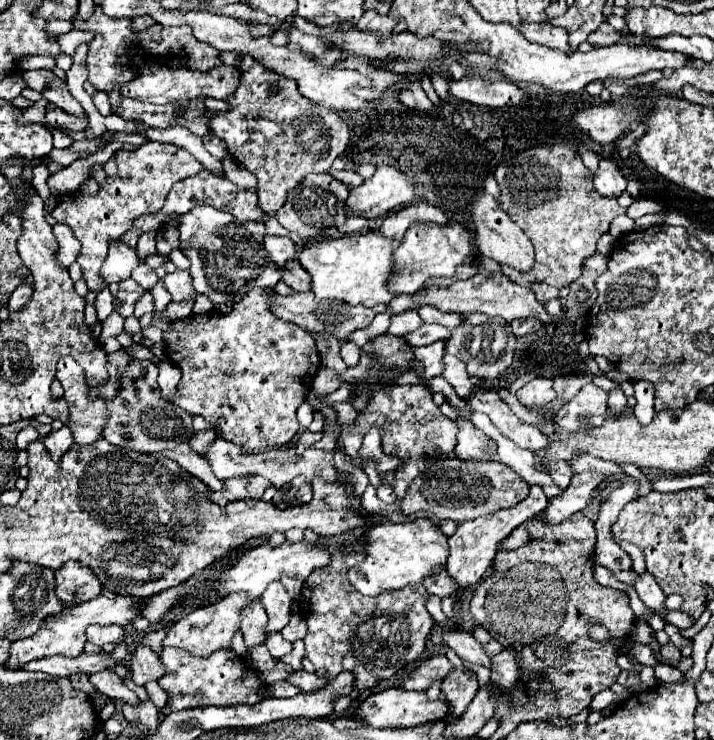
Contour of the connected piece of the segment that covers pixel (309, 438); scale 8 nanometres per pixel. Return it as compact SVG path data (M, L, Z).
M306 430L306 432L300 434L300 438L298 438L294 450L296 450L298 454L302 454L306 448L310 448L310 446L312 446L314 442L318 442L320 438L322 438L322 432L316 432L316 434L314 434L314 432L308 432L308 430Z

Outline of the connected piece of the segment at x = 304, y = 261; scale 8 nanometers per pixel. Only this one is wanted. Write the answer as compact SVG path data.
M380 232L354 234L344 238L324 238L316 242L308 242L298 254L298 262L312 276L312 292L316 300L342 300L348 304L364 304L368 308L376 304L390 304L390 294L386 282L392 278L394 266L394 250L402 244L402 240L384 238Z

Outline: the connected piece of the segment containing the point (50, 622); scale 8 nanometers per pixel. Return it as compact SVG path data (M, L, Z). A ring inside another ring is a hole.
M116 594L114 598L106 598L106 596L98 596L92 598L88 602L82 602L78 606L66 608L60 614L46 618L46 622L42 624L42 628L24 640L16 640L10 648L10 660L8 660L8 668L12 670L20 670L26 662L30 660L38 660L38 658L46 658L46 656L54 656L54 654L62 654L62 656L78 656L84 652L84 632L90 624L116 624L116 626L130 626L132 620L136 616L142 614L142 604L144 600L138 596L130 596L130 594Z

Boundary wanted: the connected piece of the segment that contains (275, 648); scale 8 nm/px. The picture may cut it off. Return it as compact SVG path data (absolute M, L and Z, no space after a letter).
M280 632L270 633L266 639L265 645L275 660L280 656L289 654L292 650L292 643L286 642Z

